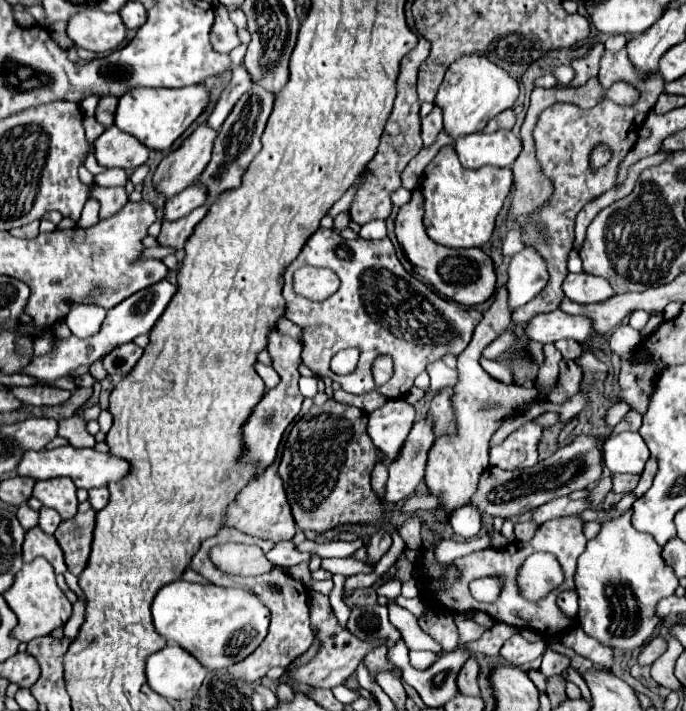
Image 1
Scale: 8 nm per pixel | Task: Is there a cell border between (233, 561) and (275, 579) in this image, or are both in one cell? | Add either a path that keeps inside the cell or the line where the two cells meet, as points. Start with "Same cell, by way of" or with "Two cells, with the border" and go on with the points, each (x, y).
Two cells, with the border (214, 564), (225, 572), (243, 576), (264, 574), (273, 568), (279, 568), (282, 572), (286, 570)

